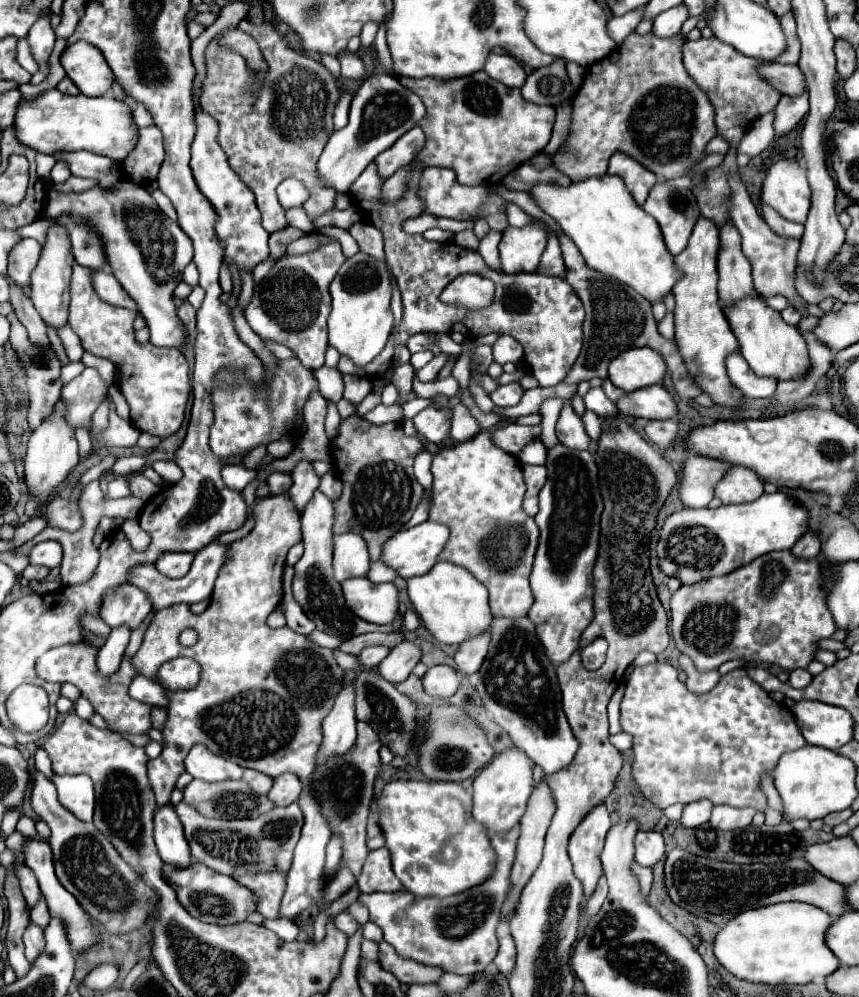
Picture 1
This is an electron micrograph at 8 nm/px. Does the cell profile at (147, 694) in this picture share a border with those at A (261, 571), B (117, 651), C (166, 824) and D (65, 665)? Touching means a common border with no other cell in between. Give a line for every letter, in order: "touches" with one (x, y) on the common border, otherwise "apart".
A: touches (147, 677)
B: apart
C: apart
D: touches (136, 698)

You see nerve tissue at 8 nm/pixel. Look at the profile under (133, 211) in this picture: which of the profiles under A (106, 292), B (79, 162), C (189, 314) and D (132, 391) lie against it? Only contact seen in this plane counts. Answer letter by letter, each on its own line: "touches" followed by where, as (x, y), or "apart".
A: touches (123, 288)
B: touches (110, 187)
C: touches (182, 322)
D: touches (162, 346)

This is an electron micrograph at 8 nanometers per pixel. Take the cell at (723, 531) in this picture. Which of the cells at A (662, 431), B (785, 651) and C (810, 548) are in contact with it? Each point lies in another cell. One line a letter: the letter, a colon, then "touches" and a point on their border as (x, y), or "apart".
A: apart
B: touches (737, 568)
C: touches (799, 539)

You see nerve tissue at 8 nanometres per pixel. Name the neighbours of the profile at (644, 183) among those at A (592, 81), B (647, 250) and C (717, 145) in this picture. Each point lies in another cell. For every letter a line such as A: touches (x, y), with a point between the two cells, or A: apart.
A: touches (635, 160)
B: touches (626, 187)
C: apart

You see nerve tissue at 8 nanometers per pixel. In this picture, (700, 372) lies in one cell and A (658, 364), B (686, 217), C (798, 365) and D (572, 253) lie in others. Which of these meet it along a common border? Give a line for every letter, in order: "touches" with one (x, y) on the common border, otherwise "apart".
A: apart
B: touches (689, 237)
C: touches (731, 327)
D: touches (686, 366)

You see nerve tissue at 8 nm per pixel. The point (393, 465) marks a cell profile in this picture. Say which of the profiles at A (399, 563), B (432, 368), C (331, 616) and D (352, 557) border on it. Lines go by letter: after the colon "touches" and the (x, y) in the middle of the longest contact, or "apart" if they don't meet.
A: touches (384, 542)
B: apart
C: touches (334, 517)
D: touches (363, 540)

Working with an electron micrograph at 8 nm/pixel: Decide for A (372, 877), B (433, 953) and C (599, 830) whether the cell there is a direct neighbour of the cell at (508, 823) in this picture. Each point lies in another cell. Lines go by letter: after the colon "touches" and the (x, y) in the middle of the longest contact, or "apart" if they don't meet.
A: apart
B: touches (506, 832)
C: apart

